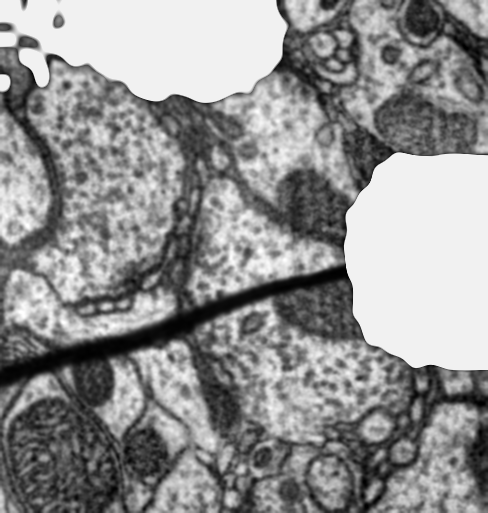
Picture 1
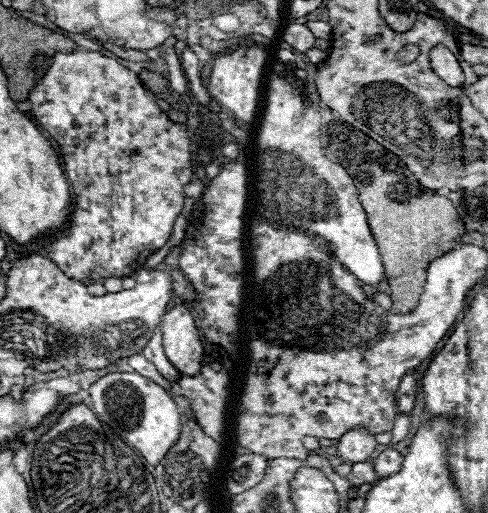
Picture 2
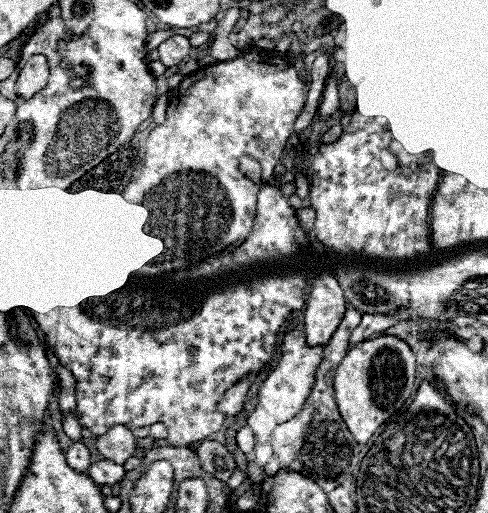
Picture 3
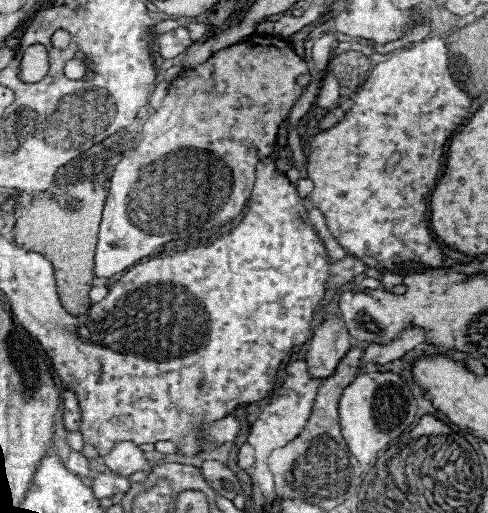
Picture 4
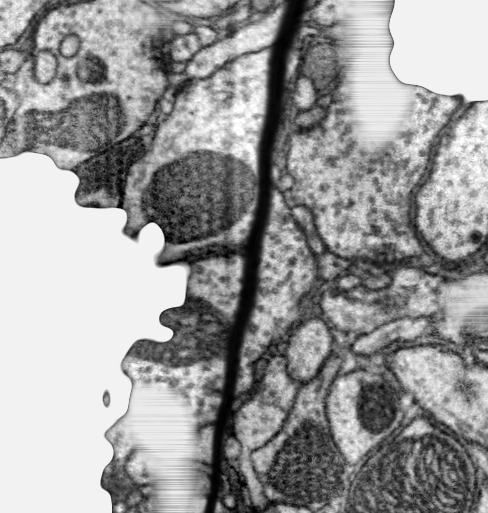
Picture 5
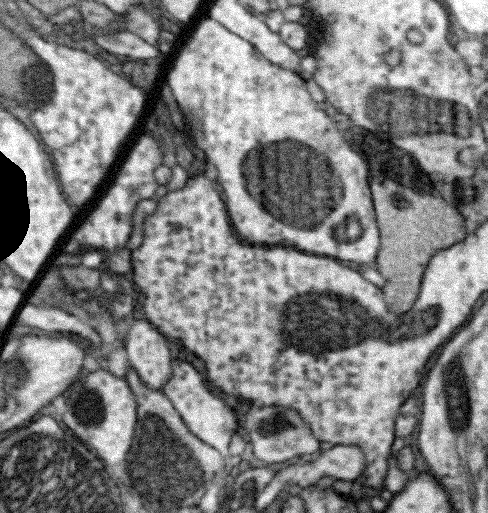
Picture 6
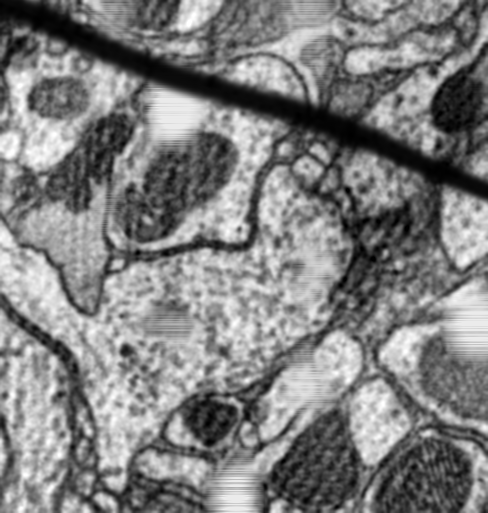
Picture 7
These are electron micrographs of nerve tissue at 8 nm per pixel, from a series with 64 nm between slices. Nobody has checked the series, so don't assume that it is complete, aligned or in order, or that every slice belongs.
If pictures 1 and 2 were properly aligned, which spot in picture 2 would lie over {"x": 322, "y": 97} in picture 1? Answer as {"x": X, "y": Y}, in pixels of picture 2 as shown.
{"x": 298, "y": 86}

